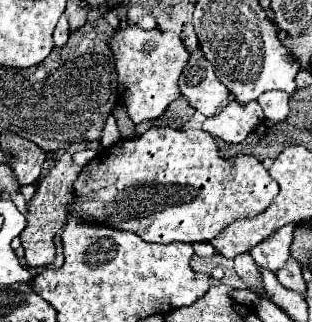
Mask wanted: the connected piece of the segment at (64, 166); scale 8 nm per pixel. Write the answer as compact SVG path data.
M63 153L57 159L55 167L37 183L37 193L33 195L33 199L29 201L29 207L27 207L27 225L19 235L23 251L25 251L27 267L33 269L39 265L49 265L55 259L53 237L67 221L67 207L65 205L71 201L71 185L79 173L81 173L81 167L77 163L73 163L69 153Z

